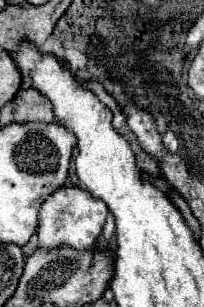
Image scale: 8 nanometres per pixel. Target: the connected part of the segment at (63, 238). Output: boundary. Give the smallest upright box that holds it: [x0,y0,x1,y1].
[38,187,108,251]

